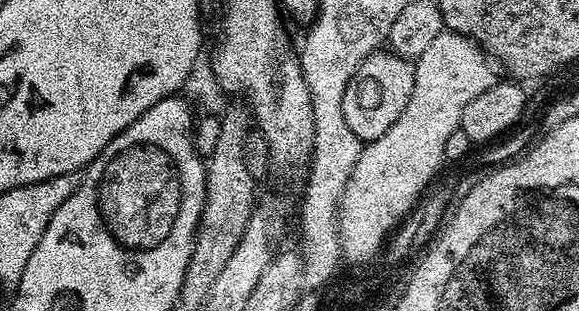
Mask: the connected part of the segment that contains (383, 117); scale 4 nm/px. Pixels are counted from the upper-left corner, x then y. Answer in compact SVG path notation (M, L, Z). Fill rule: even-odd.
M378 49L372 55L368 55L359 65L359 69L351 77L347 85L347 91L343 93L343 118L351 128L351 133L359 137L365 143L375 141L399 121L403 109L407 109L407 101L411 101L411 89L415 85L414 64L410 60L403 58L402 55L395 55L388 49Z

